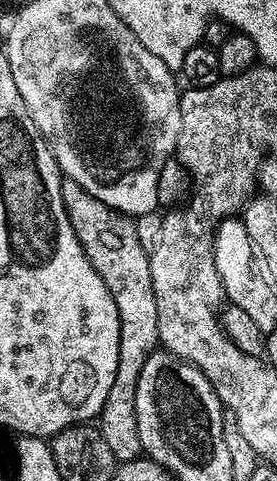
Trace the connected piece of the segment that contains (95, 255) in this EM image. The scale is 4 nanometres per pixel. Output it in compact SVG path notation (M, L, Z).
M62 178L61 196L63 209L67 209L67 221L71 221L71 229L75 229L75 237L87 261L91 261L95 273L103 277L103 285L107 285L107 293L111 293L111 301L115 301L119 313L119 365L107 401L103 401L99 428L116 462L126 463L143 455L135 413L135 389L139 389L139 373L143 373L147 357L159 347L159 313L155 309L155 289L151 285L149 252L139 245L134 220L103 205L99 197L91 197L79 181Z

